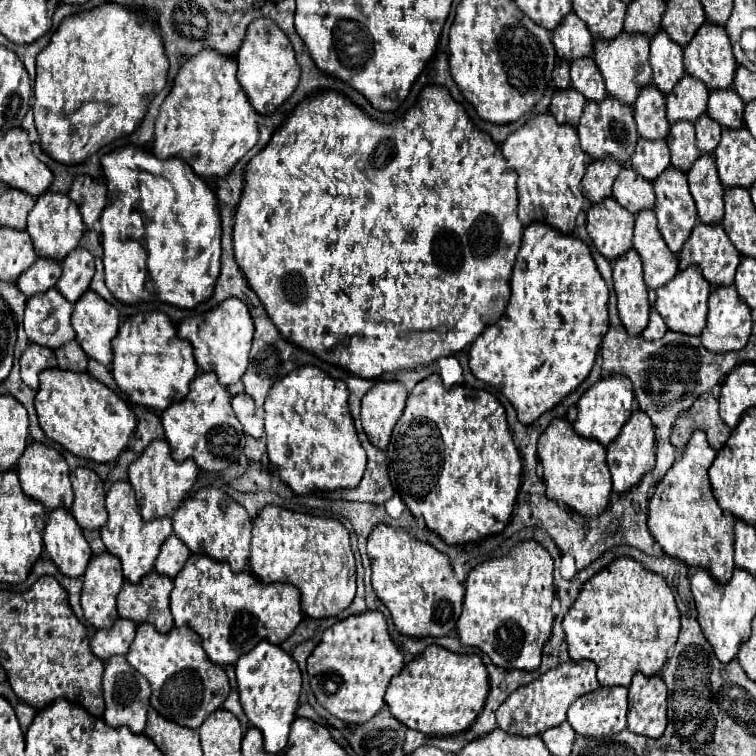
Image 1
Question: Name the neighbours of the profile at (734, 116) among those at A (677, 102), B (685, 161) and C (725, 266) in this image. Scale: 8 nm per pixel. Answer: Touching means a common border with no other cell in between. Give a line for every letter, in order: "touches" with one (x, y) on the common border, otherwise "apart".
A: touches (707, 101)
B: apart
C: apart

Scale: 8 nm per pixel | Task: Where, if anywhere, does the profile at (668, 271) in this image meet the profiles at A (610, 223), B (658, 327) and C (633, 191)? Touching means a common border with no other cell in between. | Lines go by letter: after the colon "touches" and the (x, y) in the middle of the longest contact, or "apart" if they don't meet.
A: touches (633, 231)
B: apart
C: touches (643, 210)

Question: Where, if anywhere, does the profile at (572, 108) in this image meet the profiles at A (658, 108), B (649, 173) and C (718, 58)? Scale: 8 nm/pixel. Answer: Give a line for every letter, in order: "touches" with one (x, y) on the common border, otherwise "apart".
A: apart
B: apart
C: apart

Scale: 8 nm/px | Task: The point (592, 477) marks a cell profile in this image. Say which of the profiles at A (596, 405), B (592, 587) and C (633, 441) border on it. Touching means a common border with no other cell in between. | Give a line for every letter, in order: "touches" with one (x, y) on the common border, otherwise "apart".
A: touches (586, 437)
B: apart
C: touches (609, 469)

